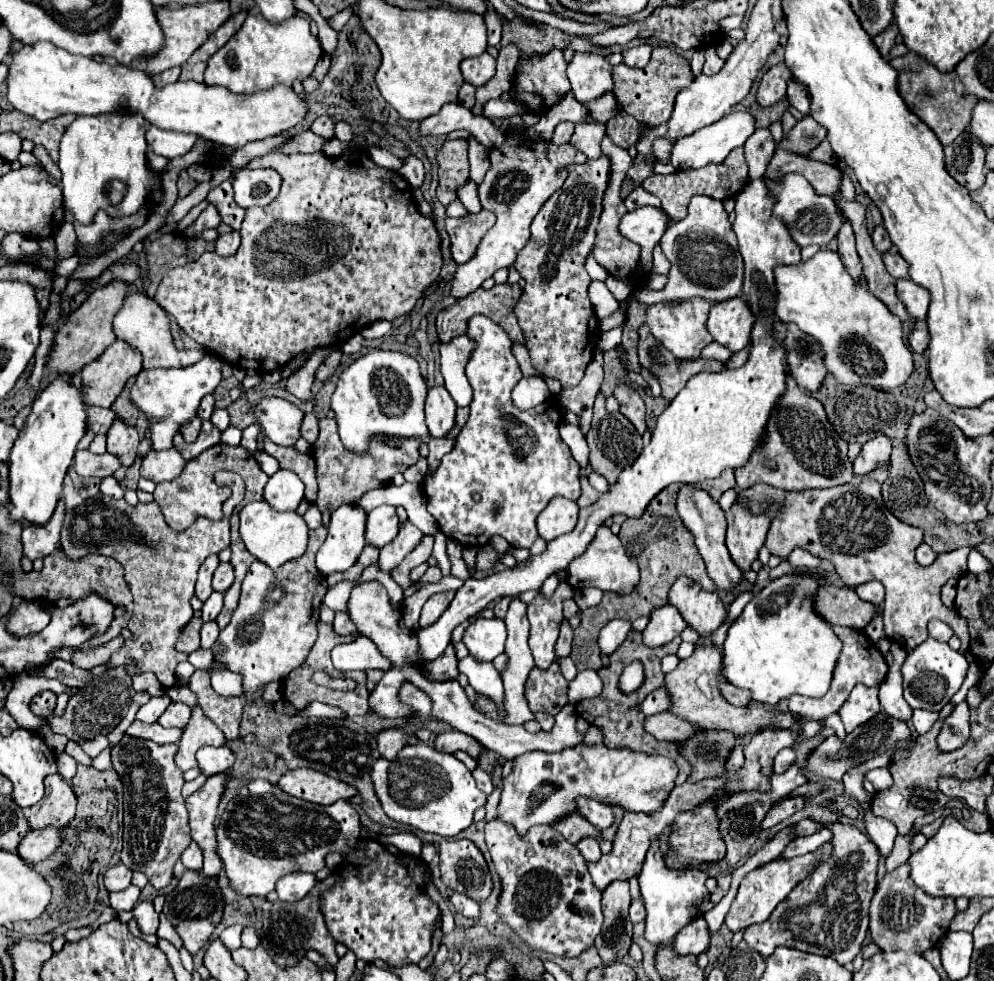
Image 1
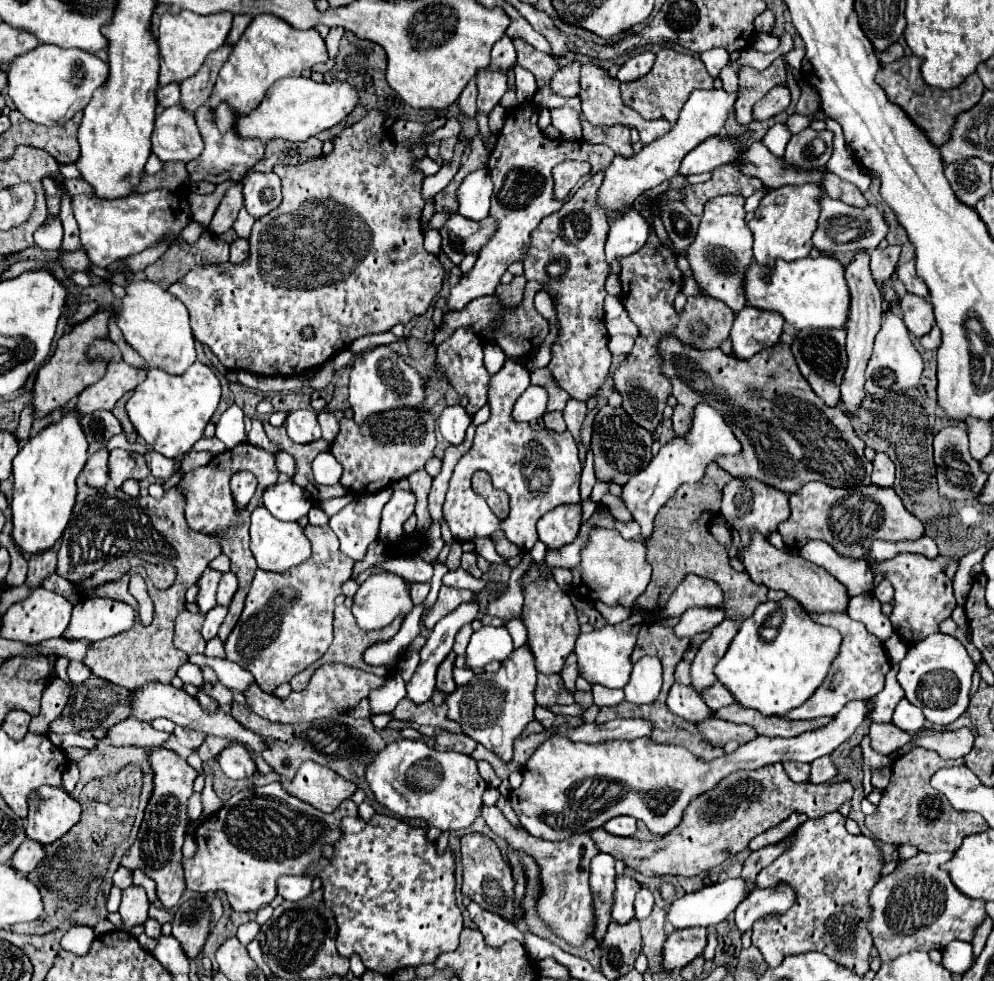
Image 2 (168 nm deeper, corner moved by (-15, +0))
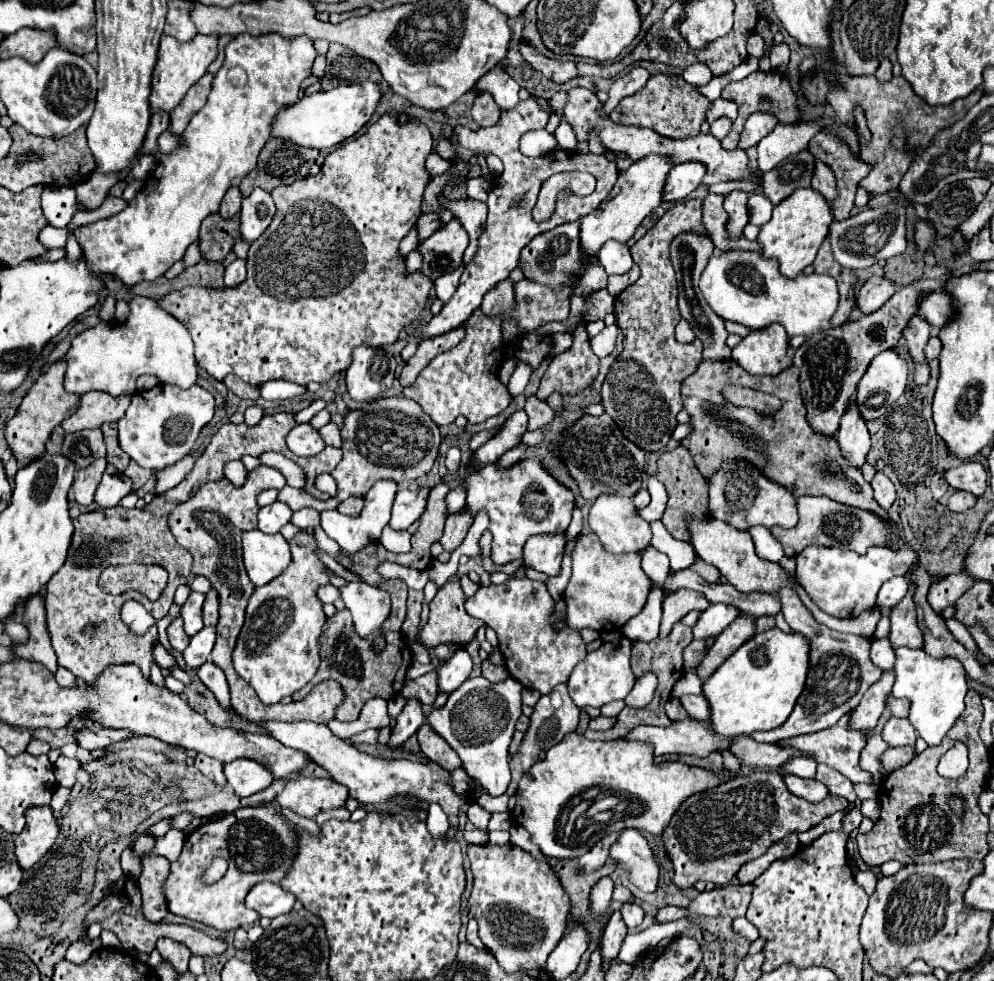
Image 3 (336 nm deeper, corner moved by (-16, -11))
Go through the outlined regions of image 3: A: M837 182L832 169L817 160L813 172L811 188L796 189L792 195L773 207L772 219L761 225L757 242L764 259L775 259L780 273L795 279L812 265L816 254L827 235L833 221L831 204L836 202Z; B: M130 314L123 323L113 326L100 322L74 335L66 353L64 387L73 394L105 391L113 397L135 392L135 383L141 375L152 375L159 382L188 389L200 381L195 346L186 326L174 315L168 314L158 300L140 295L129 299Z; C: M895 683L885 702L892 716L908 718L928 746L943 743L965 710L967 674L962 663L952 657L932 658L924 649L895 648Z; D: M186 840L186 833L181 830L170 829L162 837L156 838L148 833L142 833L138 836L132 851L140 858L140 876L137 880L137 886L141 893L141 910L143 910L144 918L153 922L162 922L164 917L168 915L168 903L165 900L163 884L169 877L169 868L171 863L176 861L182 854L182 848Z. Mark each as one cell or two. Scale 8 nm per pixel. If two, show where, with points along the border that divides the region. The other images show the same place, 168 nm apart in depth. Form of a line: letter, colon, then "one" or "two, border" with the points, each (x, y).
A: two, border (810, 188), (813, 188), (830, 204)
B: one
C: two, border (891, 694), (904, 698), (909, 703), (907, 717)
D: two, border (157, 838), (151, 852), (162, 855), (170, 863)

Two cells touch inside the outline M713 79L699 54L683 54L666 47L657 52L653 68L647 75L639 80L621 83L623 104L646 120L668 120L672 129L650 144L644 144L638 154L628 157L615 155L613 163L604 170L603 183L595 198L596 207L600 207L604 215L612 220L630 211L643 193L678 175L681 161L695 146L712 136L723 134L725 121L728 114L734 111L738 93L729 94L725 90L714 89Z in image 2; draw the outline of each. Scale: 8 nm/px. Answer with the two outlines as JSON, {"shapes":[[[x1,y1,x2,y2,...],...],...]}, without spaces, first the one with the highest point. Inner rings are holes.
{"shapes":[[[670,47,657,52,653,68,639,80,621,83,620,95,623,104,638,112,646,120,665,119,675,125,691,94,697,89,712,91,713,77,707,73,699,54,683,54]],[[722,89,706,91,695,90,681,110,679,119,672,125,670,132,660,138,644,144,643,150,631,156,615,155,613,163,604,170,603,183,600,185,595,198,596,207,604,211,604,215,615,219,634,207,634,203,643,193,651,191,662,182,678,175,678,168,685,155,695,146,712,136,723,134,724,124,728,114,734,111,738,93,729,94]]]}

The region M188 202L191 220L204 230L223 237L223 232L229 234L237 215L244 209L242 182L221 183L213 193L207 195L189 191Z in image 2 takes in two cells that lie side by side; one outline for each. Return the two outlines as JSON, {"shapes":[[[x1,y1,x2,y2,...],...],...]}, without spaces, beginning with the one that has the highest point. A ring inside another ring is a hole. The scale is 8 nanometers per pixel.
{"shapes":[[[236,182,221,183,211,194,202,195,195,192,188,193,188,202,191,208,192,221,197,222,204,230,209,229,213,215,223,199,224,192]],[[236,182,233,186,224,192,223,199,213,215,209,232,218,237,223,237,223,232,229,234,233,222,235,222,237,215,241,209,244,209,244,198,242,195,242,182]]]}

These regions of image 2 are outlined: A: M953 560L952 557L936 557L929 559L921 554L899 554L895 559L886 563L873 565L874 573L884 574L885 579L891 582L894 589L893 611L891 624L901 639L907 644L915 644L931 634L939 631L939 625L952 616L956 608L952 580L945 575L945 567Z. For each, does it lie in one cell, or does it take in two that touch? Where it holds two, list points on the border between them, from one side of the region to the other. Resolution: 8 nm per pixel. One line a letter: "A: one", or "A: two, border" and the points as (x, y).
A: one

